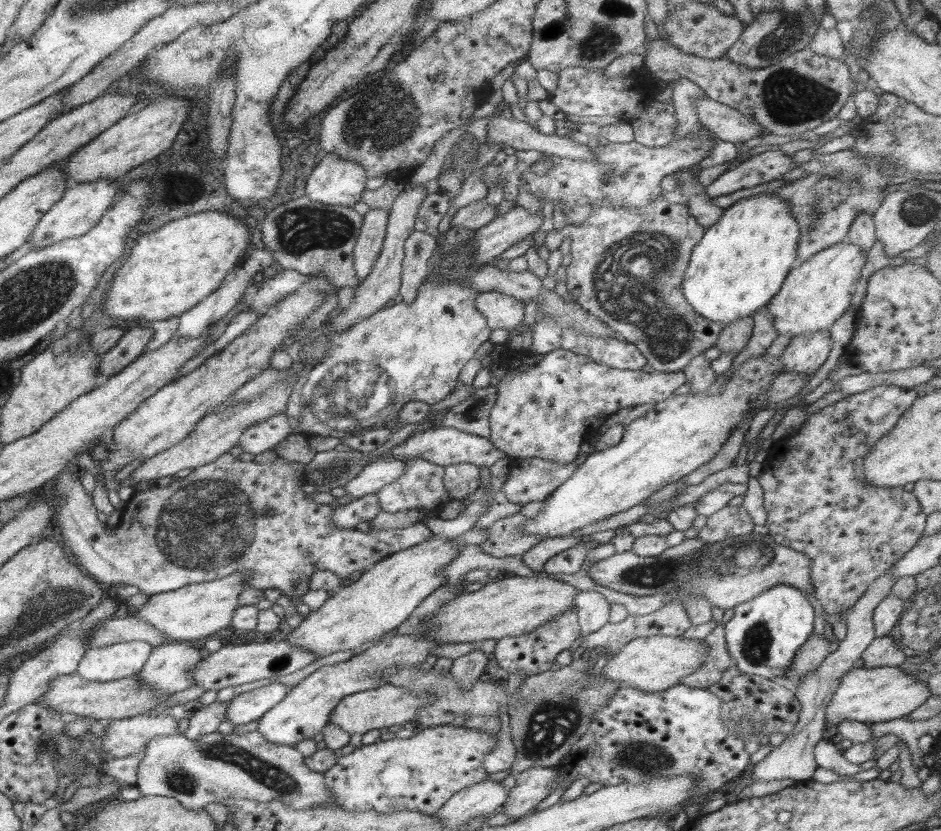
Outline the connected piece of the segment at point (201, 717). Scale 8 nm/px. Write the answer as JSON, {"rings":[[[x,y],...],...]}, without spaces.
{"rings":[[[214,702],[204,705],[189,718],[190,725],[182,734],[187,736],[188,740],[192,740],[194,744],[202,742],[205,734],[218,731],[220,724],[226,719],[226,707],[228,706],[229,702],[220,704]]]}

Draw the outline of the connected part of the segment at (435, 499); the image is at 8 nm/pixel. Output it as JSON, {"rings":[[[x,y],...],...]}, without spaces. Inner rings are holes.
{"rings":[[[411,456],[404,460],[405,471],[400,478],[394,482],[386,484],[386,487],[378,490],[375,495],[378,497],[382,511],[389,513],[400,512],[403,510],[420,509],[427,512],[425,521],[436,517],[450,500],[450,496],[443,486],[443,476],[445,465],[428,462],[419,456]]]}

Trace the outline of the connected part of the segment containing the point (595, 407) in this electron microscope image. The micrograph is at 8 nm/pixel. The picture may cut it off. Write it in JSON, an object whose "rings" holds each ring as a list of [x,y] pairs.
{"rings":[[[553,349],[543,355],[542,359],[528,370],[513,373],[509,370],[497,387],[497,399],[492,407],[489,424],[491,441],[498,450],[510,457],[542,458],[560,464],[568,464],[576,459],[580,446],[599,434],[600,426],[617,410],[638,406],[638,404],[655,404],[666,400],[686,382],[682,371],[670,372],[660,376],[656,371],[645,372],[642,369],[624,370],[610,368],[588,356],[582,356],[563,349]]]}

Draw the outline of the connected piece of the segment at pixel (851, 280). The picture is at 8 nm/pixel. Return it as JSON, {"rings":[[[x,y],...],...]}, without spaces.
{"rings":[[[845,240],[812,255],[798,268],[792,268],[781,289],[767,304],[777,336],[791,334],[791,338],[796,338],[814,332],[830,332],[832,324],[851,306],[850,300],[866,260],[867,254]]]}

